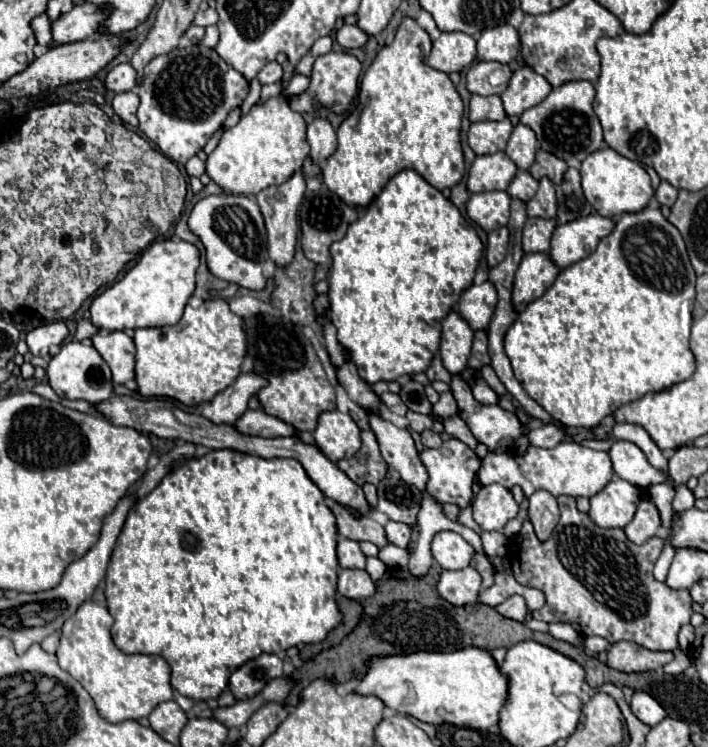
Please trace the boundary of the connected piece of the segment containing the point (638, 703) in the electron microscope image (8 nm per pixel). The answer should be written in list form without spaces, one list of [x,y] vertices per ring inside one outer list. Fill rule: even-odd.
[[[635,692],[631,700],[631,710],[647,726],[657,726],[667,716],[665,710],[659,706],[659,702],[653,700],[647,692]]]

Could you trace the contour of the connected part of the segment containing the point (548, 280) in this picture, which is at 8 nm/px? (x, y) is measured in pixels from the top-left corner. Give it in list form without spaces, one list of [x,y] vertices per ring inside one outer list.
[[[525,254],[517,272],[513,286],[513,306],[521,314],[527,304],[541,298],[541,294],[555,282],[559,270],[549,262],[547,254]]]

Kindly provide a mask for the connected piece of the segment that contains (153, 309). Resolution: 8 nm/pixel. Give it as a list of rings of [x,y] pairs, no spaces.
[[[157,240],[139,258],[139,262],[91,304],[91,322],[101,330],[135,330],[147,326],[167,326],[181,320],[183,308],[195,292],[195,276],[201,264],[201,252],[185,240]]]

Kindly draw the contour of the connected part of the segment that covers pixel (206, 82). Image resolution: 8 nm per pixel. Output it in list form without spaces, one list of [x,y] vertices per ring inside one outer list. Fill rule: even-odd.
[[[193,44],[171,50],[145,66],[145,76],[139,86],[139,130],[173,162],[185,164],[207,144],[227,114],[243,104],[247,92],[249,82],[227,66],[213,48]]]

